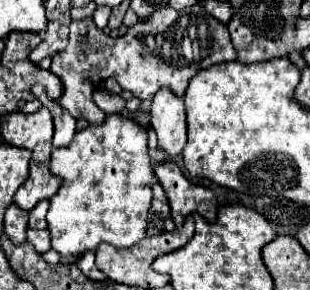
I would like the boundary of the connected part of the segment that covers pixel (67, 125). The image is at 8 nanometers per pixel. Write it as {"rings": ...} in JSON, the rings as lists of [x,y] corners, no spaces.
{"rings":[[[34,85],[32,93],[42,101],[42,105],[46,109],[50,109],[52,117],[54,117],[54,139],[52,145],[54,147],[66,147],[70,145],[74,133],[76,133],[76,119],[58,105],[58,101],[52,101],[46,97],[46,91],[42,89],[42,85]]]}

